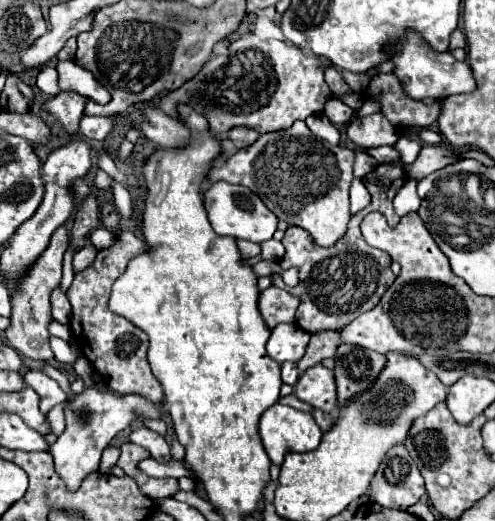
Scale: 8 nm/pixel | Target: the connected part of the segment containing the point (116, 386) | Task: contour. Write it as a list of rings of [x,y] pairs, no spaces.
[[[128,231],[118,233],[116,243],[112,247],[98,251],[94,263],[86,267],[82,273],[76,273],[66,295],[72,305],[72,319],[70,319],[72,335],[76,343],[80,341],[82,353],[90,359],[94,371],[104,379],[104,383],[118,393],[140,393],[152,401],[160,401],[164,399],[160,381],[156,381],[156,377],[152,375],[148,359],[146,359],[148,335],[142,329],[136,329],[136,325],[128,323],[128,319],[108,309],[112,283],[124,273],[132,257],[146,251],[148,247],[134,233],[128,233]]]

